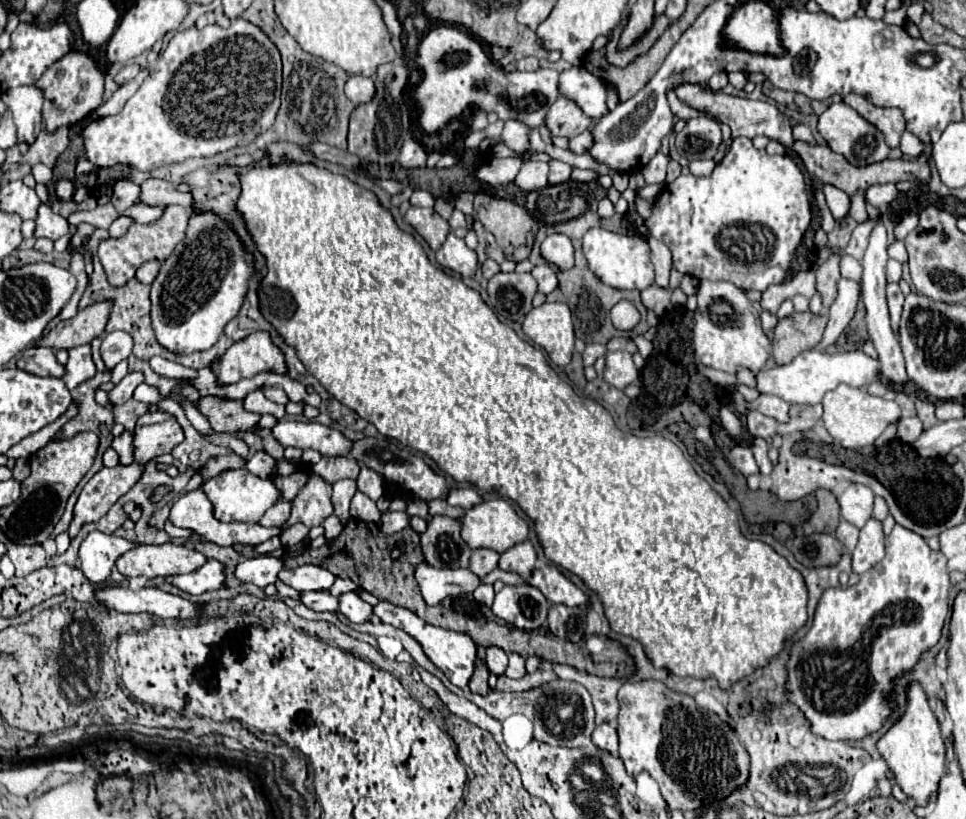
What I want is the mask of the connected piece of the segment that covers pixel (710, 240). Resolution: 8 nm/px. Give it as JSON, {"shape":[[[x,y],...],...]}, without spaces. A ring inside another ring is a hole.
{"shape":[[[735,137],[727,155],[717,163],[709,177],[695,177],[695,175],[679,175],[673,183],[665,185],[659,199],[653,205],[651,219],[647,221],[649,233],[655,239],[661,239],[673,253],[673,267],[685,275],[695,279],[709,279],[709,281],[731,281],[741,289],[755,289],[765,291],[773,283],[781,283],[793,259],[797,245],[805,229],[811,223],[811,205],[805,177],[797,163],[789,155],[769,155],[763,149],[755,149],[751,139]],[[747,245],[767,245],[763,255],[765,261],[755,261],[759,253],[751,253]]]}

